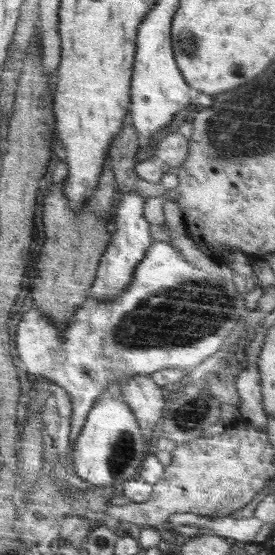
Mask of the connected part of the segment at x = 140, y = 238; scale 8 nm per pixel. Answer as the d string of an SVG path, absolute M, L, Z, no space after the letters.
M128 193L121 196L116 218L112 219L111 229L113 230L112 242L104 253L103 261L100 264L99 274L96 275L94 286L91 288L92 300L107 300L107 298L115 298L117 294L121 294L127 290L127 286L131 284L133 274L136 267L144 260L147 255L148 248L151 248L152 238L148 232L148 222L144 220L144 203L145 200L136 193Z

